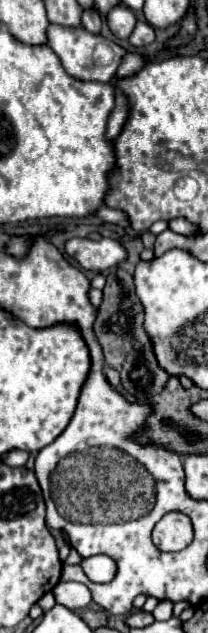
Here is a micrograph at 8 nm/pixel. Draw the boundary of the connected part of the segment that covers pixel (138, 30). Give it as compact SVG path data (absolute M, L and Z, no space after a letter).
M136 21L136 27L130 35L130 45L134 47L146 47L154 41L154 29L146 21Z

